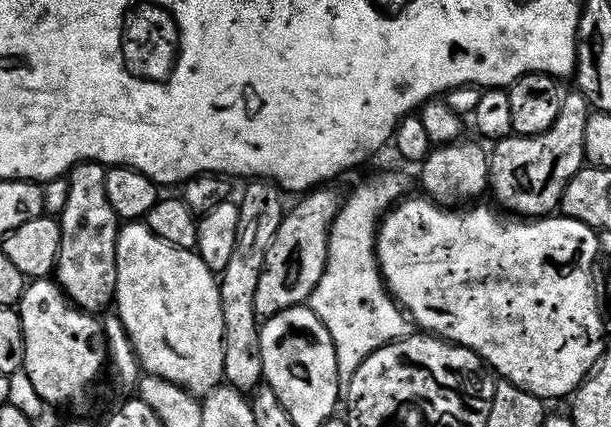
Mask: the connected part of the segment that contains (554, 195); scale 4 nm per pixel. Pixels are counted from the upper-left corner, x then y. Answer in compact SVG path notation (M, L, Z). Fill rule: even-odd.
M580 93L566 94L561 101L559 117L555 121L555 125L551 125L551 129L547 129L547 133L542 135L513 135L510 138L500 140L494 146L497 148L492 148L489 156L489 186L491 195L494 195L502 203L500 206L506 212L508 212L507 210L514 211L517 214L514 216L535 220L552 216L560 208L561 198L567 185L571 185L571 181L587 163L585 142L587 141L587 121L590 114L589 101L584 95Z

